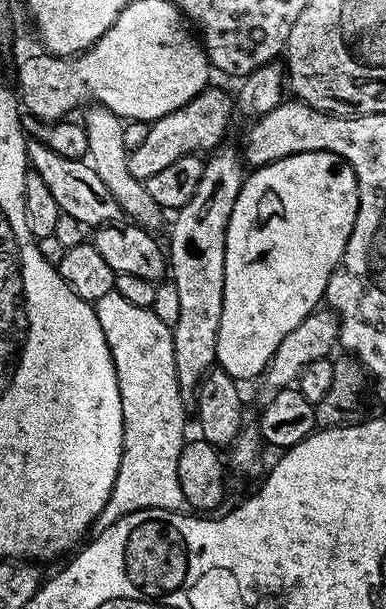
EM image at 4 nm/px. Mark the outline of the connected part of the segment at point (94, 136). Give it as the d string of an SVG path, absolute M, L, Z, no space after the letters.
M101 106L87 107L85 112L84 123L88 134L88 150L86 151L88 162L94 167L96 174L100 174L104 186L108 186L108 190L112 190L112 198L116 198L116 202L122 208L123 217L127 221L139 224L141 228L147 230L158 230L162 224L164 209L150 197L145 183L137 180L128 170L130 154L124 146L126 124L122 117Z

